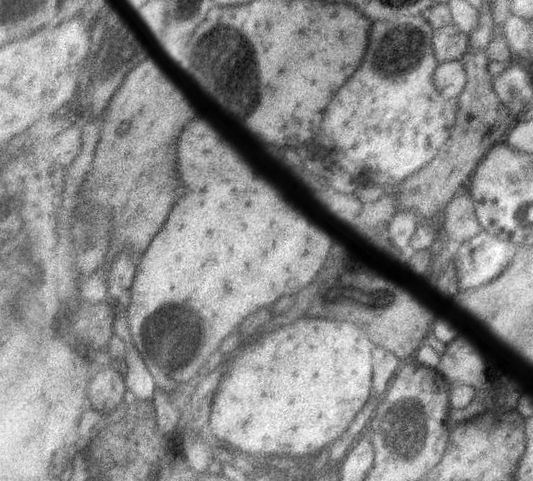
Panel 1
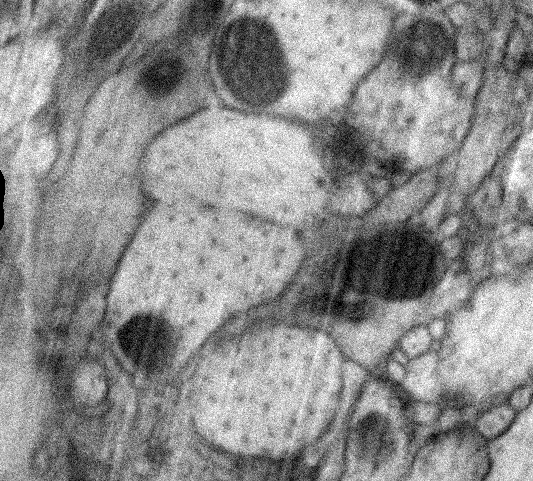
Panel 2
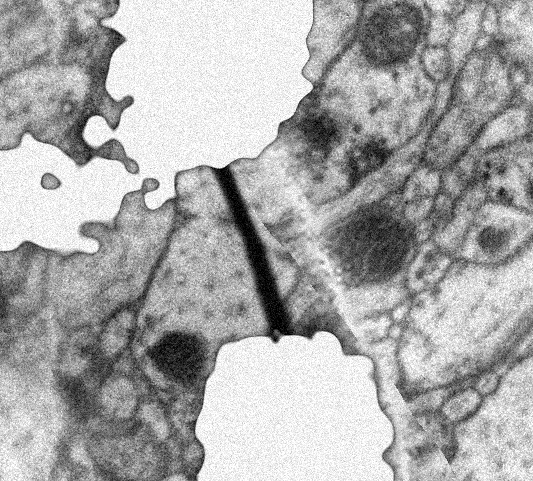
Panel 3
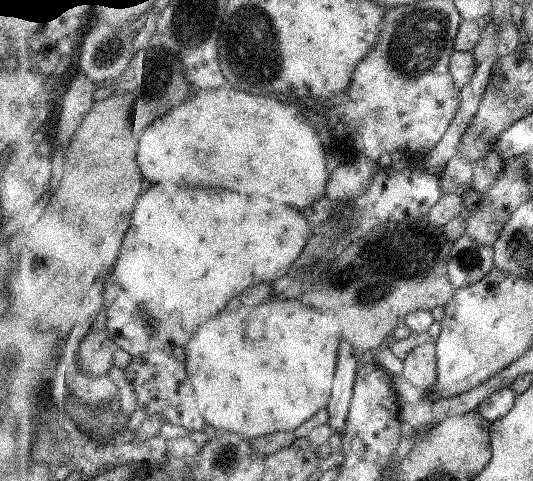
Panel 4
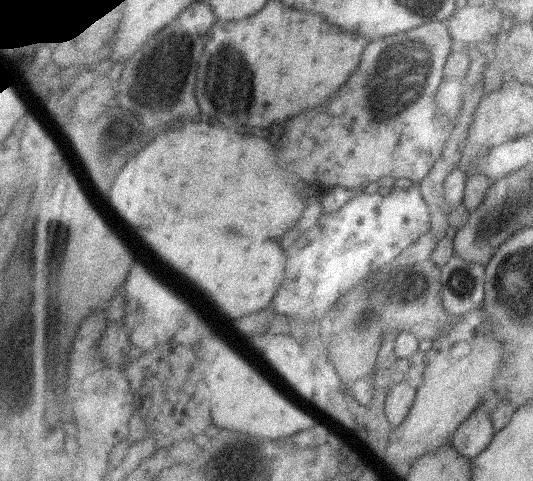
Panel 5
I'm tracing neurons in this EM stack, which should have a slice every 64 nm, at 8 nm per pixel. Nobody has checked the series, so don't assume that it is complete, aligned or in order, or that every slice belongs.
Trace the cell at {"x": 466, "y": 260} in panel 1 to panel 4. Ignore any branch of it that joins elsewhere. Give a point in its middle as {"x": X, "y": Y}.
{"x": 532, "y": 246}

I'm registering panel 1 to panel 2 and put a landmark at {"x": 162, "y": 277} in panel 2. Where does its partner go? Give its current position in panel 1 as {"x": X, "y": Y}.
{"x": 190, "y": 265}

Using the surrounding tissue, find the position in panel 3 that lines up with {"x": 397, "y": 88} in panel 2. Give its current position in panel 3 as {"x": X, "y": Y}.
{"x": 371, "y": 69}

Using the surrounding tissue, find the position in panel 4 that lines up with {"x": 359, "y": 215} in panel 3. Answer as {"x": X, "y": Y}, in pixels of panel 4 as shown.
{"x": 390, "y": 215}

